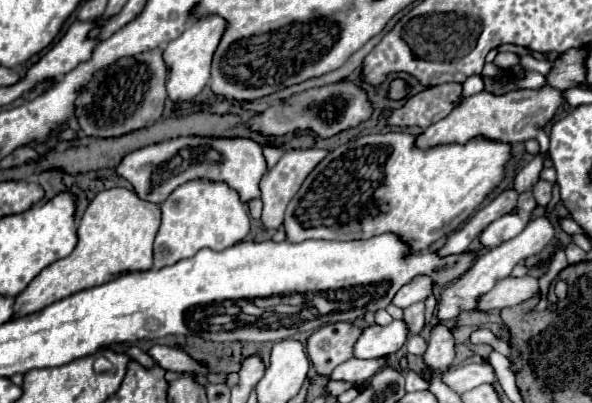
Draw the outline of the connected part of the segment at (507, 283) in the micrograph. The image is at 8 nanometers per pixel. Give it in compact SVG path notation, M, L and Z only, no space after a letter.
M507 276L503 280L497 280L487 294L479 296L475 310L479 312L501 310L507 306L515 306L535 294L539 294L539 280L535 276L523 276L523 278Z

